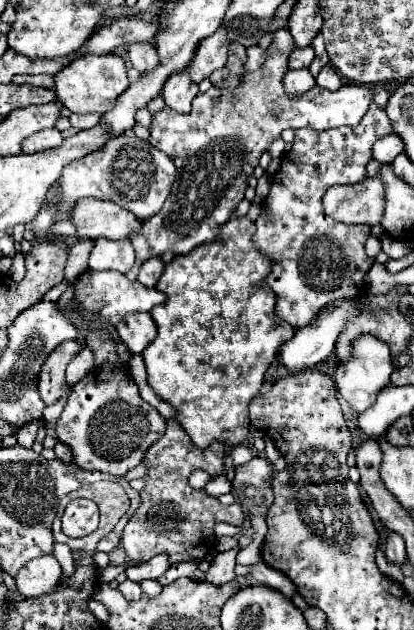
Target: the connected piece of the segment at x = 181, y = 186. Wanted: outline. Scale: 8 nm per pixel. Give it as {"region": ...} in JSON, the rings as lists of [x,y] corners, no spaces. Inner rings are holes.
{"region":[[[277,30],[271,46],[267,48],[265,64],[245,74],[235,90],[219,90],[211,86],[205,94],[197,94],[193,110],[179,114],[171,108],[163,108],[153,116],[149,142],[165,152],[177,166],[179,178],[175,180],[171,194],[159,214],[143,220],[143,230],[131,238],[137,252],[135,268],[125,276],[137,278],[141,264],[151,256],[163,252],[187,254],[199,244],[213,242],[219,236],[219,226],[231,218],[235,206],[243,200],[247,190],[247,178],[259,164],[263,152],[285,128],[313,128],[327,130],[337,126],[357,126],[371,104],[371,90],[367,86],[345,84],[335,92],[313,86],[307,94],[289,98],[283,90],[283,78],[288,70],[288,59],[295,50],[289,30]]]}

